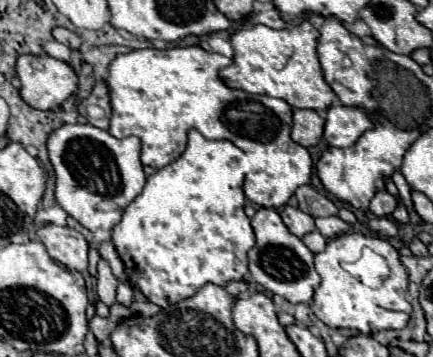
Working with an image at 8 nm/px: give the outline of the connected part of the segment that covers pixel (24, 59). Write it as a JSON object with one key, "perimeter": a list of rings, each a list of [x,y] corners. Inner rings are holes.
{"perimeter":[[[20,55],[16,61],[16,73],[22,83],[20,95],[22,99],[34,107],[34,109],[58,109],[76,89],[78,89],[78,79],[74,69],[60,59],[54,59],[50,55]]]}

